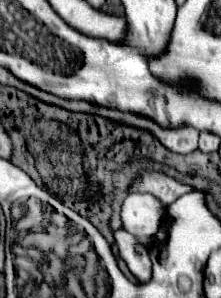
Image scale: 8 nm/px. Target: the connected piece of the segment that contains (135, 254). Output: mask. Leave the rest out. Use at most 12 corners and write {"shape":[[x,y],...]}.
{"shape":[[126,229],[114,231],[118,253],[138,281],[150,281],[148,249]]}

